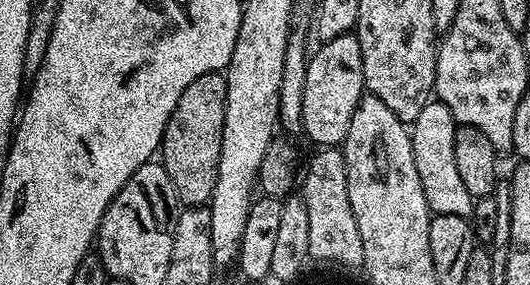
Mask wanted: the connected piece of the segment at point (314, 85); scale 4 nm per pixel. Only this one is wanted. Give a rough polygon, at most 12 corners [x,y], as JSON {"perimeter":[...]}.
{"perimeter":[[356,35],[309,58],[301,128],[341,146],[366,95]]}

